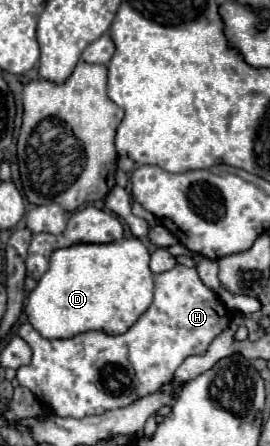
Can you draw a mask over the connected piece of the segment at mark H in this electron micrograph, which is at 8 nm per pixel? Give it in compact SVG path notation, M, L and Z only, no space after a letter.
M177 264L173 270L167 270L163 274L155 276L155 298L147 312L139 316L139 320L125 332L125 334L107 334L103 330L91 330L77 334L73 338L59 338L49 340L43 338L29 322L21 324L17 328L17 334L31 346L33 358L27 366L21 366L17 370L17 380L21 386L29 388L35 398L51 408L57 416L73 416L73 418L85 418L93 414L103 414L107 410L123 408L137 398L143 398L155 390L159 390L165 382L171 380L173 372L181 366L181 362L187 356L201 354L207 350L211 340L227 328L231 320L231 312L219 302L217 294L209 290L201 278L197 276L195 268L187 268L183 264Z

